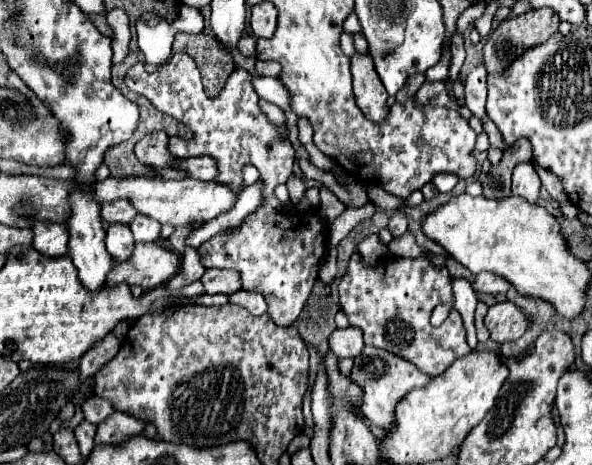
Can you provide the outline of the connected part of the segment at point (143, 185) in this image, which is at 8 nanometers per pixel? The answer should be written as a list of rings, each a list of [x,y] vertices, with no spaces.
[[[108,176],[102,182],[94,182],[92,188],[94,188],[92,196],[98,204],[106,204],[122,198],[128,200],[136,208],[136,212],[154,218],[160,224],[170,224],[170,226],[186,226],[188,222],[208,222],[228,212],[238,198],[232,190],[226,190],[226,186],[218,186],[216,182],[200,182],[192,178],[164,180],[164,178],[150,178],[150,176],[128,176],[128,178]]]

